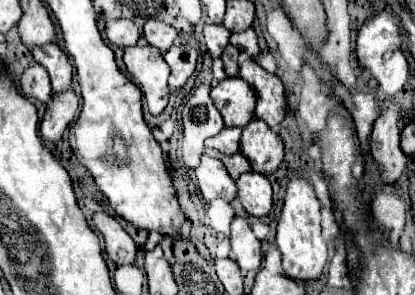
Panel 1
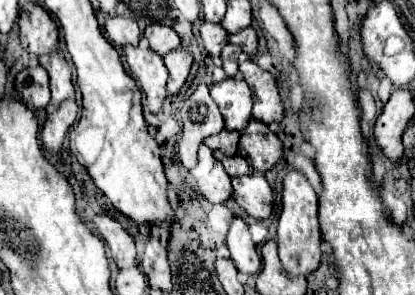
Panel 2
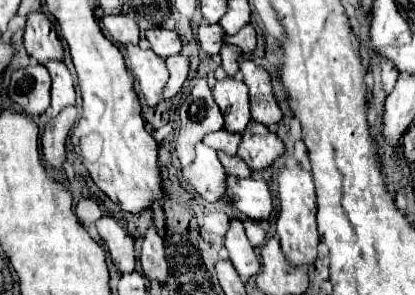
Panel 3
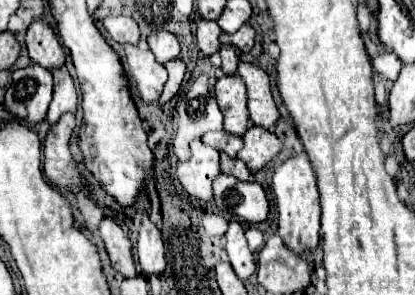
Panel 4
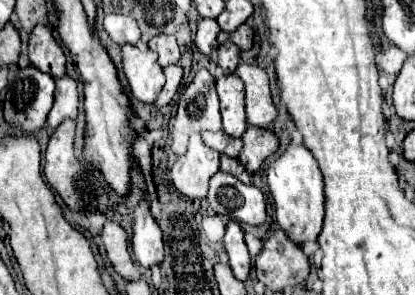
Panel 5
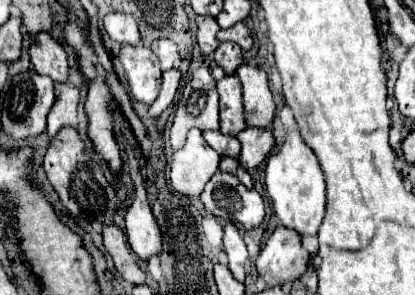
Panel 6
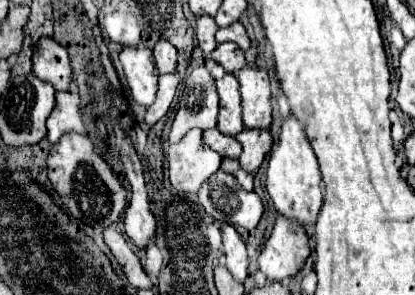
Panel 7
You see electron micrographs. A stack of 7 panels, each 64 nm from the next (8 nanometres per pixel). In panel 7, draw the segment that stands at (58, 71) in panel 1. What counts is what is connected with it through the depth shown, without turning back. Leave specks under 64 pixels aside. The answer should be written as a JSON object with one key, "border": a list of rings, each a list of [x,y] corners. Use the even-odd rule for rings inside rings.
{"border":[[[56,92],[56,106],[48,116],[48,140],[56,144],[64,132],[80,132],[86,134],[80,112],[78,112],[80,98],[74,92]]]}

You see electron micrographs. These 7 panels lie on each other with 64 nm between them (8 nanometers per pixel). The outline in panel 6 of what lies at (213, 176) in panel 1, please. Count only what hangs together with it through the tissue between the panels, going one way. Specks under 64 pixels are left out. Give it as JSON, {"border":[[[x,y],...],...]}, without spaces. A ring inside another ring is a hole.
{"border":[[[190,130],[184,148],[176,150],[170,166],[170,180],[174,190],[186,196],[200,196],[206,182],[218,170],[220,156],[204,144],[200,130]]]}

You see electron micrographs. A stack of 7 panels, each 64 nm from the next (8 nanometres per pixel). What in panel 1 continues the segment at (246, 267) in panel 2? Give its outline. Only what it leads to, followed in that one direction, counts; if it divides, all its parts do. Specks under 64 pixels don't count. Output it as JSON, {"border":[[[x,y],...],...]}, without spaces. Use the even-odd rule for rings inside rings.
{"border":[[[236,216],[232,220],[232,258],[238,262],[242,272],[258,270],[262,264],[262,250],[260,240],[254,236],[250,224]]]}

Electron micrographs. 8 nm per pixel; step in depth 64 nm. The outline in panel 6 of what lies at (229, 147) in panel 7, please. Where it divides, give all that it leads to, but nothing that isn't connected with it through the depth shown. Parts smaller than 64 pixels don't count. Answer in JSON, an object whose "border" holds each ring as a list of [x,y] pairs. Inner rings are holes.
{"border":[[[206,130],[206,132],[202,132],[202,136],[208,142],[208,146],[212,146],[220,156],[238,158],[238,154],[240,154],[240,142],[238,142],[238,138],[226,136],[226,134],[218,132],[218,130]]]}

